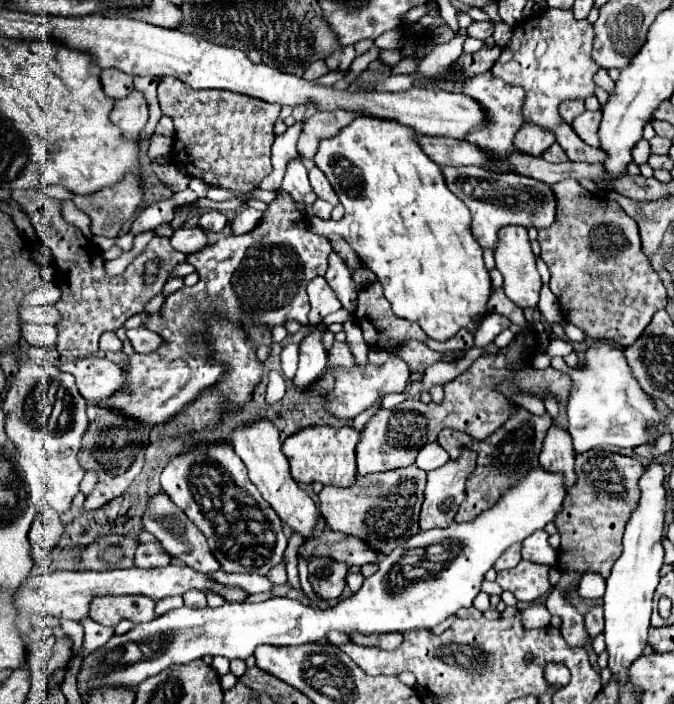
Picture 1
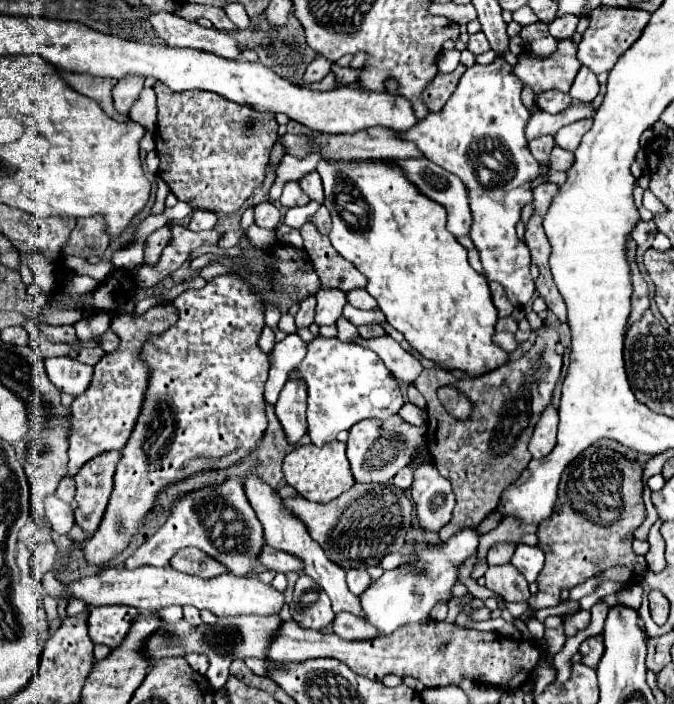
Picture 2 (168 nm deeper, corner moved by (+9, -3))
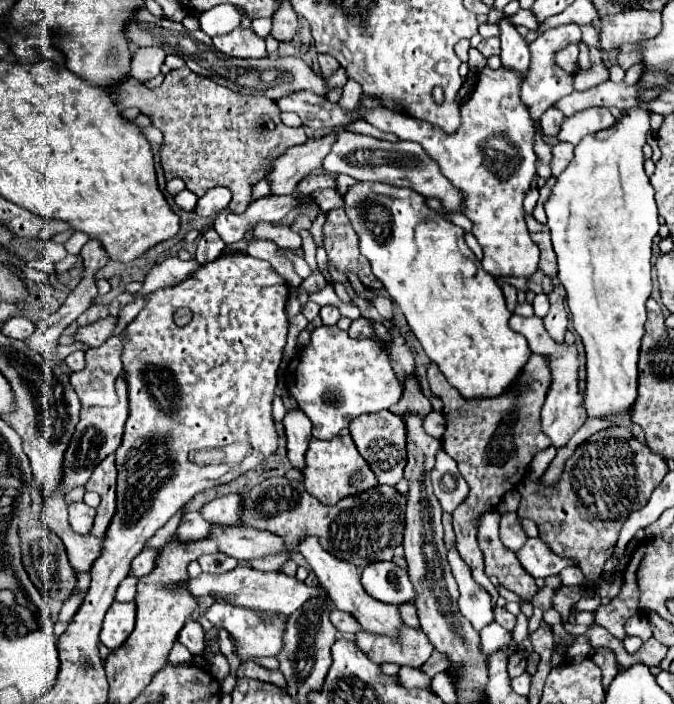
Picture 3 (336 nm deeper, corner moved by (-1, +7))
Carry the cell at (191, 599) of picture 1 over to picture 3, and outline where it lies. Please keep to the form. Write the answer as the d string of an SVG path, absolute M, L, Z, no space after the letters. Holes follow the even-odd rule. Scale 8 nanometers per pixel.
M188 619L186 625L180 631L178 641L182 645L186 645L192 651L192 655L200 655L200 651L204 647L204 635L206 635L206 631L202 629L202 625L198 621L194 621L194 619Z

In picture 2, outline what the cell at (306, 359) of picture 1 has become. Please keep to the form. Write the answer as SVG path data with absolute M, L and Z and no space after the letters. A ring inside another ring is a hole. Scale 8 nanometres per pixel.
M286 383L274 411L288 443L296 445L306 435L304 387L300 387L300 383Z

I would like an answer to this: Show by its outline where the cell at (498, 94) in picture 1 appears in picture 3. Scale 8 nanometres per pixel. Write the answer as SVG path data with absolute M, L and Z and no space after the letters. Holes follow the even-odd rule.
M484 67L478 75L476 87L470 97L460 105L462 125L454 133L438 129L428 121L418 121L410 115L400 115L390 109L362 111L362 117L384 133L394 133L402 141L420 143L432 159L438 161L442 173L464 193L464 213L474 223L472 233L484 249L482 267L494 277L524 277L532 279L538 271L540 251L534 245L526 221L522 201L530 191L536 177L536 153L534 153L534 121L530 109L520 99L522 73L500 67ZM494 135L502 135L502 143L490 141Z

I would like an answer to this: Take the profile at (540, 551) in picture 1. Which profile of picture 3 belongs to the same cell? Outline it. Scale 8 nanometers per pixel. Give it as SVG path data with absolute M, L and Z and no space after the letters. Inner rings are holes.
M540 537L528 539L516 555L518 555L522 567L536 579L538 577L546 579L548 575L556 575L564 567L568 567L568 561L558 557L556 553L550 553L550 547Z

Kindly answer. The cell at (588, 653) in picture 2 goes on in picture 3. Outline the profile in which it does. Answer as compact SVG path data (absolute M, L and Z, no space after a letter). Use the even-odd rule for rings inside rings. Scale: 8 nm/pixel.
M598 647L598 649L594 649L590 659L602 669L602 685L608 687L610 681L614 679L614 675L618 673L618 663L616 663L614 651L608 647Z

